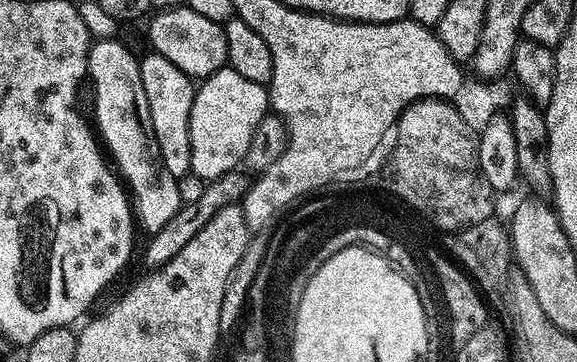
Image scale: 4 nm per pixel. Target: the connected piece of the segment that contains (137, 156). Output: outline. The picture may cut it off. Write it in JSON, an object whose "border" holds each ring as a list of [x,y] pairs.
{"border":[[[117,38],[97,40],[89,50],[87,76],[90,81],[93,79],[93,84],[97,87],[95,128],[116,171],[123,177],[131,193],[131,207],[136,223],[140,227],[142,224],[147,233],[154,234],[163,230],[163,226],[182,207],[177,189],[178,177],[173,176],[167,166],[163,166],[159,142],[151,124],[151,106],[147,106],[147,94],[143,90],[138,57],[133,57],[119,41]]]}

